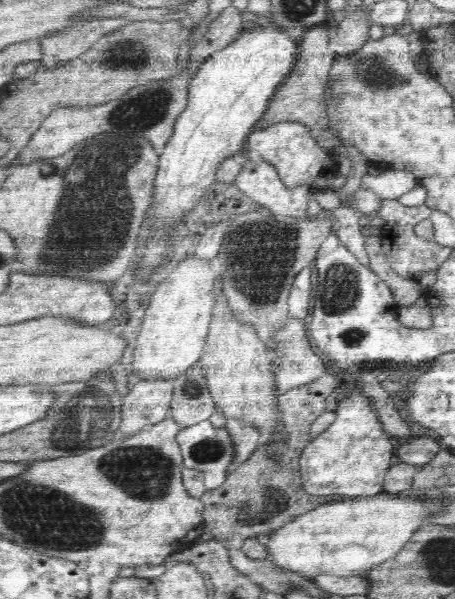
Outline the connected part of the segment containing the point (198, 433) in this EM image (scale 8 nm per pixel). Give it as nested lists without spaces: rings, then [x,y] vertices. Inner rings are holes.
[[[210,419],[201,420],[190,427],[183,427],[176,436],[184,460],[189,470],[197,470],[206,490],[221,486],[227,478],[227,471],[234,459],[234,440],[224,428],[215,428]]]

